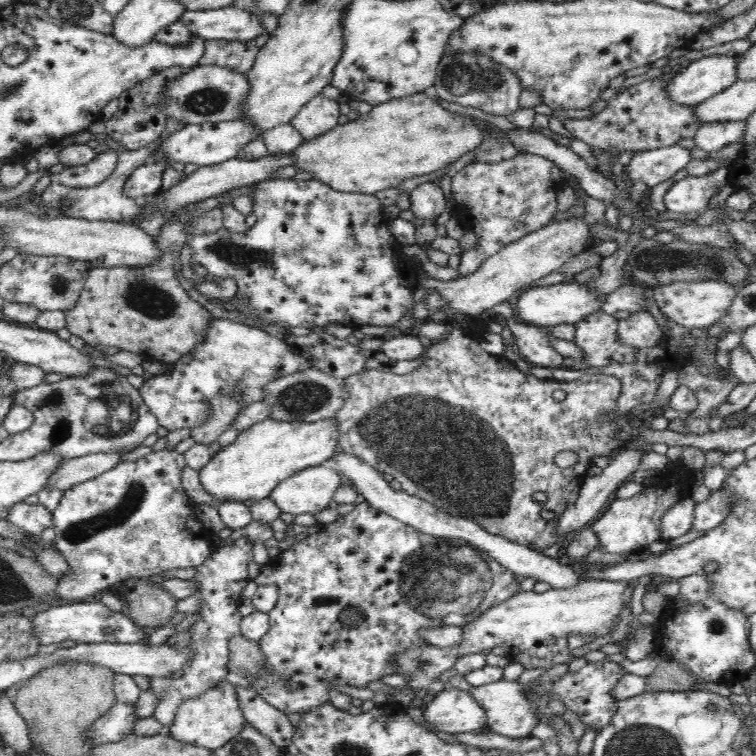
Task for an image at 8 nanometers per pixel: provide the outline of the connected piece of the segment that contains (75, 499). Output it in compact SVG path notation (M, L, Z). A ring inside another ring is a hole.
M167 448L158 452L152 451L144 457L135 461L120 461L114 468L107 470L92 478L85 480L80 484L75 484L63 491L60 499L60 504L54 509L53 526L55 527L54 545L59 550L59 553L66 559L68 565L68 572L59 580L58 588L56 588L56 596L46 598L44 602L51 602L52 604L63 604L68 602L80 602L81 598L86 596L92 597L92 594L97 594L99 590L108 589L111 585L117 582L123 582L126 578L145 578L154 576L154 574L162 574L175 568L192 568L204 564L204 561L212 554L215 548L214 540L212 539L213 532L206 529L204 524L198 520L194 508L196 502L192 497L187 495L187 492L182 487L180 481L182 470L186 467L184 455L175 450L169 451Z

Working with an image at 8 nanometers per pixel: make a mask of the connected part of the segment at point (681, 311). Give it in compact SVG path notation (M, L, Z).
M677 280L670 285L652 287L654 301L667 320L686 328L705 328L715 322L732 306L739 290L718 280Z

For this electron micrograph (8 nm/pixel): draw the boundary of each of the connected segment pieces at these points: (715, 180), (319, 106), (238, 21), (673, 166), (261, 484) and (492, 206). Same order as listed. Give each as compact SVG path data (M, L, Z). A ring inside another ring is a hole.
M718 166L717 170L706 176L687 176L675 182L666 192L666 209L674 213L694 214L704 212L714 193L729 184L730 169Z
M320 93L297 112L290 124L300 132L303 140L310 140L338 125L338 116L340 116L338 102Z
M233 6L199 11L186 9L179 21L193 35L210 40L249 41L266 32L260 15Z
M680 145L634 153L634 157L624 171L628 174L628 183L643 182L648 187L654 187L670 178L678 170L686 168L692 160L690 152Z
M266 419L244 430L236 440L214 454L200 472L202 488L216 496L216 504L225 500L269 498L272 489L289 476L320 464L330 463L338 451L340 439L336 419L318 422L278 422Z
M518 153L512 160L504 160L498 164L486 162L471 162L464 166L452 178L451 190L456 205L466 206L466 202L477 202L470 213L470 224L473 225L473 233L478 237L477 246L461 253L461 259L457 270L460 276L466 276L476 272L478 267L486 260L486 257L496 254L504 245L510 244L520 238L524 238L532 232L545 228L553 220L557 208L557 194L563 190L563 181L566 172L562 172L558 166L538 154Z

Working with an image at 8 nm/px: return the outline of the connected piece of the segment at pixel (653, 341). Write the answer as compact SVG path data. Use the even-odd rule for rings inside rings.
M639 310L619 319L618 339L634 349L656 346L662 339L662 328L649 311Z

